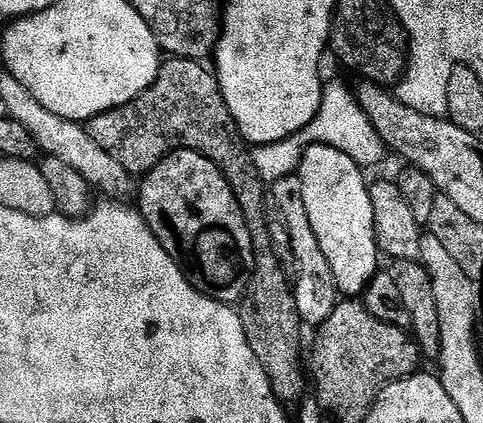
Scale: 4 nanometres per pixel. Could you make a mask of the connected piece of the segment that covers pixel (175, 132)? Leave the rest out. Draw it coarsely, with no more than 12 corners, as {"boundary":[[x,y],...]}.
{"boundary":[[172,56],[85,128],[132,175],[177,149],[219,168],[255,248],[237,305],[275,398],[304,396],[269,193],[202,61]]}

